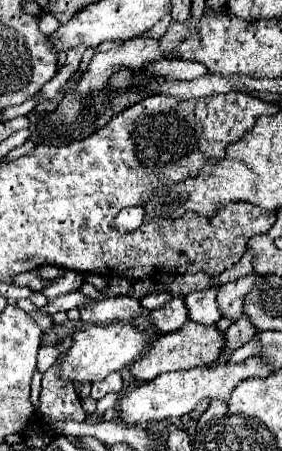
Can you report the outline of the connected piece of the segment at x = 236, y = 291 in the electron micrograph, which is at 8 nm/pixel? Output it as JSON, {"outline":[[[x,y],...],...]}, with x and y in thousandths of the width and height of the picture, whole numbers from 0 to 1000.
{"outline":[[[894,603],[879,612],[858,612],[830,625],[780,634],[773,674],[780,674],[787,701],[801,701],[816,710],[844,710],[865,696],[865,656],[887,652],[887,643],[915,625],[915,616],[922,616],[922,608]]]}

